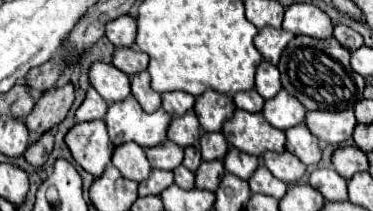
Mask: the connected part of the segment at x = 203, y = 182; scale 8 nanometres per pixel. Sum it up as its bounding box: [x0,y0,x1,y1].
[195,159,225,191]

